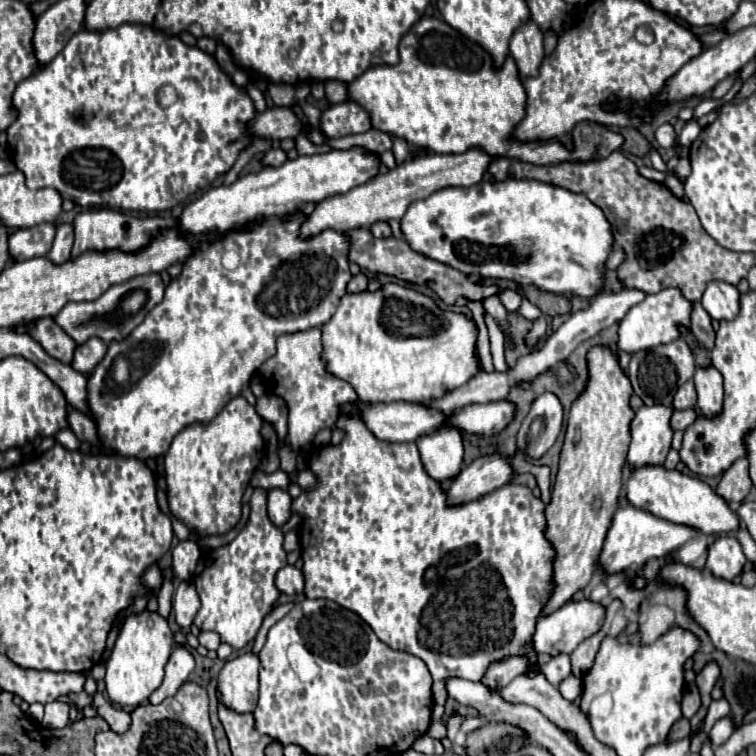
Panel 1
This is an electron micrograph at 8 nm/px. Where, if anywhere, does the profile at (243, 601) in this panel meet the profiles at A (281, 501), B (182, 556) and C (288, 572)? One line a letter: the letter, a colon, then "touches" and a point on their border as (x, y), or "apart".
A: touches (267, 513)
B: touches (195, 565)
C: touches (274, 578)

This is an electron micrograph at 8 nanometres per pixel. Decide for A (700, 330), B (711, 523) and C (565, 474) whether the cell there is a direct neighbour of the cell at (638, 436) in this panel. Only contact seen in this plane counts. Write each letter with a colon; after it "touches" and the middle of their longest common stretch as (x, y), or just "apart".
A: apart
B: touches (644, 464)
C: touches (629, 439)

